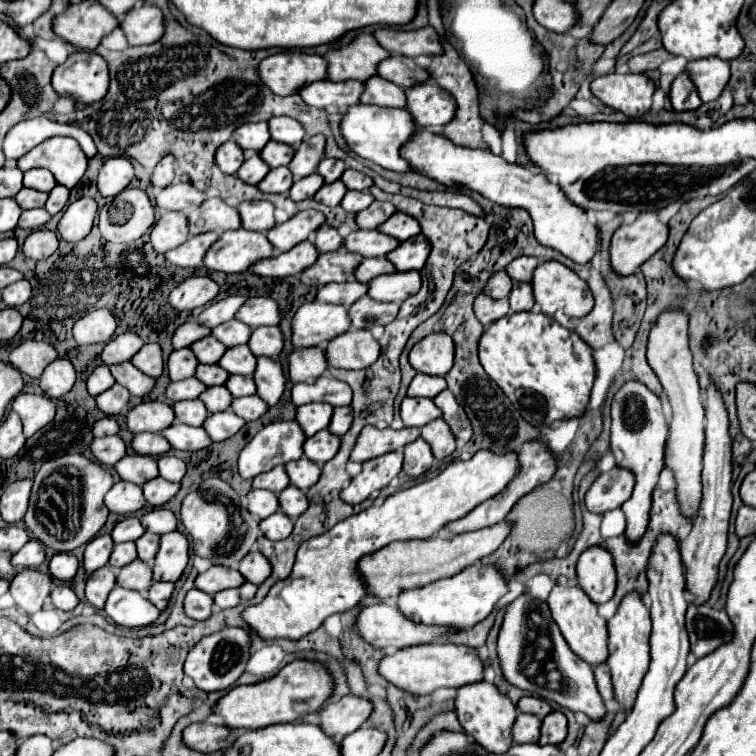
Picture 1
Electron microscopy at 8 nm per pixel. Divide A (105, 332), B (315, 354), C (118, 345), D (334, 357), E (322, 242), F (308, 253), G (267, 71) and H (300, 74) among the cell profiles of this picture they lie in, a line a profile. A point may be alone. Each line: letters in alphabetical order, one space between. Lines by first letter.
A
B
C
D
E
F
G H

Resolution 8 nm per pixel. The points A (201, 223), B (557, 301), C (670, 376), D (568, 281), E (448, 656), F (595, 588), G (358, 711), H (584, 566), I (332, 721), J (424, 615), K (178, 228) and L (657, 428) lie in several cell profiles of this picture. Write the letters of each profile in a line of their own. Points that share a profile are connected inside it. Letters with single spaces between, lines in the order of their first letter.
A
B D
C
E
F H
G I
J
K
L

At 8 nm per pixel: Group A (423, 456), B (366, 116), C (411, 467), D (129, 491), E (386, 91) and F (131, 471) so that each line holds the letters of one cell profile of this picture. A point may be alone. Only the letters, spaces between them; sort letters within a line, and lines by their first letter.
A C
B
D
E
F

